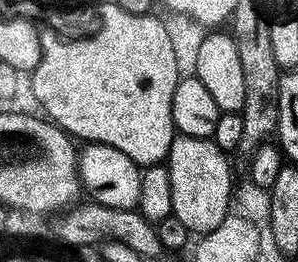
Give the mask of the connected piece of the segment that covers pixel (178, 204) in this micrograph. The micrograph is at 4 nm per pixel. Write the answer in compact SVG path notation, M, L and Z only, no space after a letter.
M177 134L173 139L167 165L171 176L172 217L183 220L190 235L202 236L219 226L231 213L231 191L235 181L229 175L226 151L218 148L212 138L196 138Z

